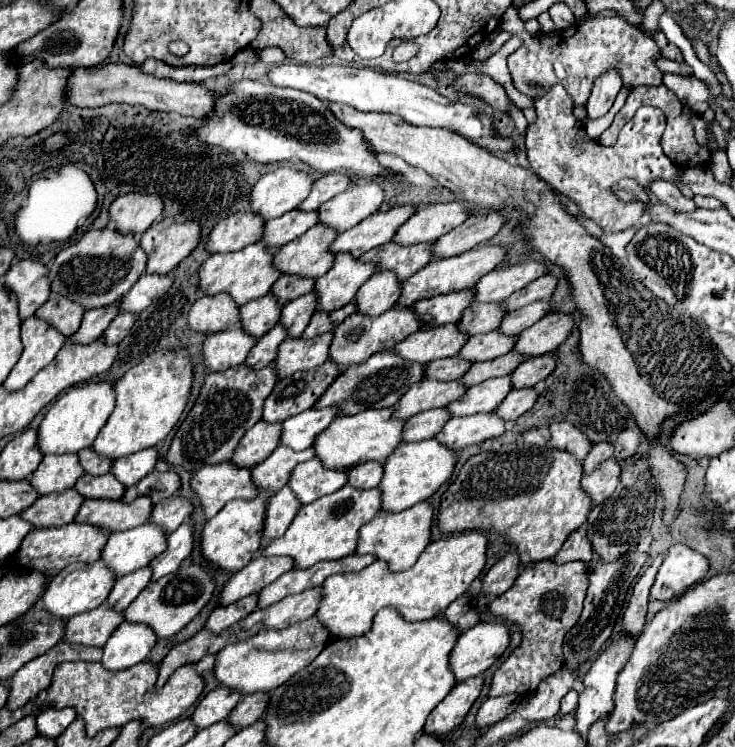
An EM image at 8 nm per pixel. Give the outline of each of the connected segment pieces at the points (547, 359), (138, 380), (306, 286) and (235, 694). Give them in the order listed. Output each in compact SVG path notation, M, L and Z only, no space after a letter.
M550 351L540 357L530 357L512 373L512 383L516 389L520 387L536 387L556 369L556 351Z
M186 347L170 351L158 349L156 353L144 357L136 367L132 367L116 383L116 409L108 423L102 427L94 441L94 449L100 455L120 459L124 455L154 447L174 429L182 411L186 409L192 391L194 367L190 363L190 353Z
M282 275L274 285L272 293L278 297L278 301L284 305L304 293L310 293L314 289L316 279L304 279L300 275Z
M218 687L210 691L192 713L192 721L198 729L206 729L230 715L236 703L242 699L240 691L230 691L230 687Z

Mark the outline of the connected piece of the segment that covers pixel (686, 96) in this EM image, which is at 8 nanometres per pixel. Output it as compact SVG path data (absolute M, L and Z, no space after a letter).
M664 73L664 85L670 87L686 107L694 107L698 101L708 101L708 97L710 97L708 87L702 81L698 81L696 77L686 79L680 75Z

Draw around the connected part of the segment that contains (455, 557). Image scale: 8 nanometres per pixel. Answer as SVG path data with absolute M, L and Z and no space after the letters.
M466 531L434 541L426 547L414 567L406 571L392 571L388 563L374 561L358 573L336 573L324 581L324 599L316 611L316 617L328 627L332 637L356 637L372 627L374 615L382 607L394 607L404 613L408 621L424 621L438 617L446 607L462 597L474 579L480 577L486 565L488 539L480 531Z

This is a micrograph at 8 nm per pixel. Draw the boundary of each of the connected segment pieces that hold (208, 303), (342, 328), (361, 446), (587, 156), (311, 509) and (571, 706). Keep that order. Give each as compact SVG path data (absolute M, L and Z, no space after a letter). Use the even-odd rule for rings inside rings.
M228 293L204 295L192 305L188 325L192 331L200 333L216 333L240 327L240 307L236 307Z
M412 307L390 309L378 317L368 317L368 315L362 315L356 311L344 323L340 323L336 327L334 341L330 347L330 359L336 361L340 369L346 369L346 367L356 365L356 363L364 363L370 355L384 351L384 349L392 349L396 343L404 341L406 337L410 337L418 329L420 329L420 317L412 311Z
M384 407L384 409L366 409L366 411L362 411L362 413L358 413L358 415L342 415L340 419L334 419L332 421L332 427L328 427L328 431L324 431L324 435L320 435L320 439L316 439L316 443L314 443L314 447L316 447L316 455L322 459L322 463L324 463L324 467L328 467L328 469L350 469L350 467L354 467L354 465L358 465L358 463L366 463L366 461L386 461L388 459L388 455L402 443L402 427L404 427L404 419L394 419L392 417L392 413L394 413L394 409L396 407Z
M554 85L544 95L536 97L534 107L538 117L526 129L526 153L532 171L536 171L536 175L552 189L562 191L572 201L576 201L586 217L606 231L624 231L644 215L644 207L640 207L640 203L620 203L612 191L608 191L616 179L632 177L642 187L650 187L652 179L662 177L674 181L680 177L678 167L674 167L672 161L662 153L660 135L664 131L666 119L664 113L656 107L640 107L634 119L622 127L618 141L610 147L604 147L588 137L582 121L574 117L574 101L562 85ZM564 167L568 167L568 171L564 171Z
M344 485L340 491L320 497L310 505L304 505L286 535L274 539L270 545L262 547L262 555L288 555L296 561L296 567L312 567L318 561L326 559L342 559L356 553L358 533L364 523L368 523L382 509L382 491L376 489L356 489L352 485Z
M568 691L564 697L562 697L562 703L560 703L560 713L572 713L576 709L576 699L578 699L578 691Z

